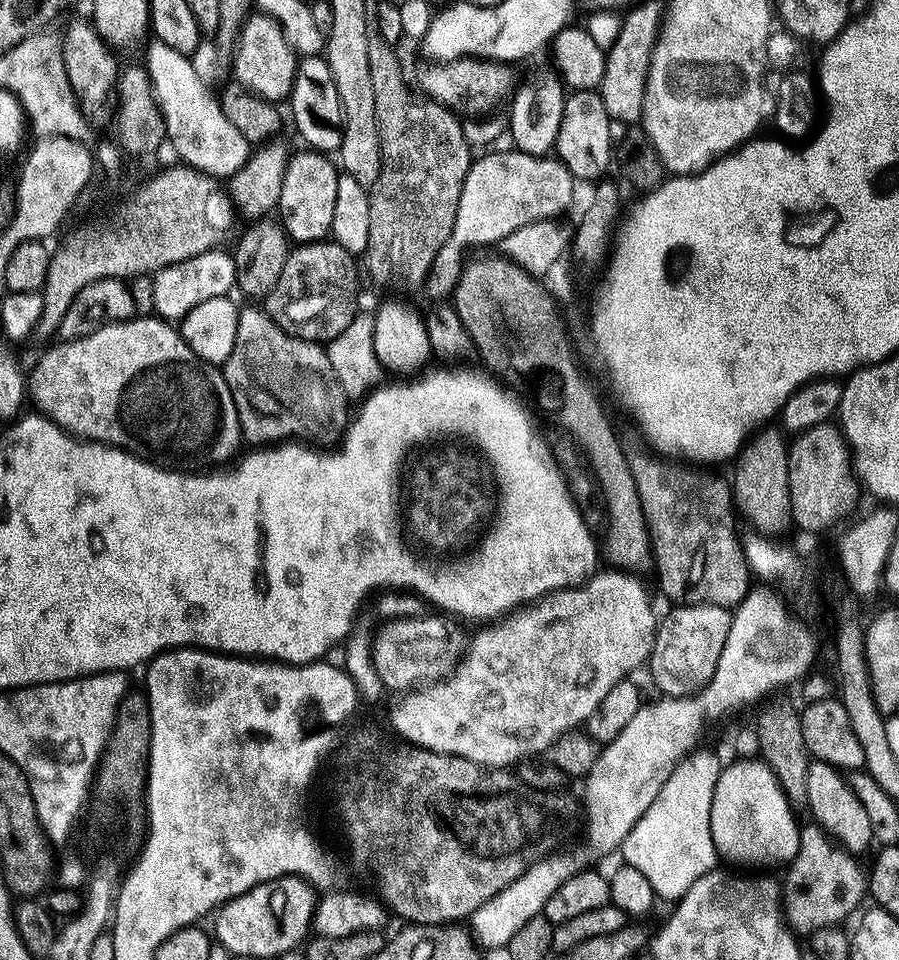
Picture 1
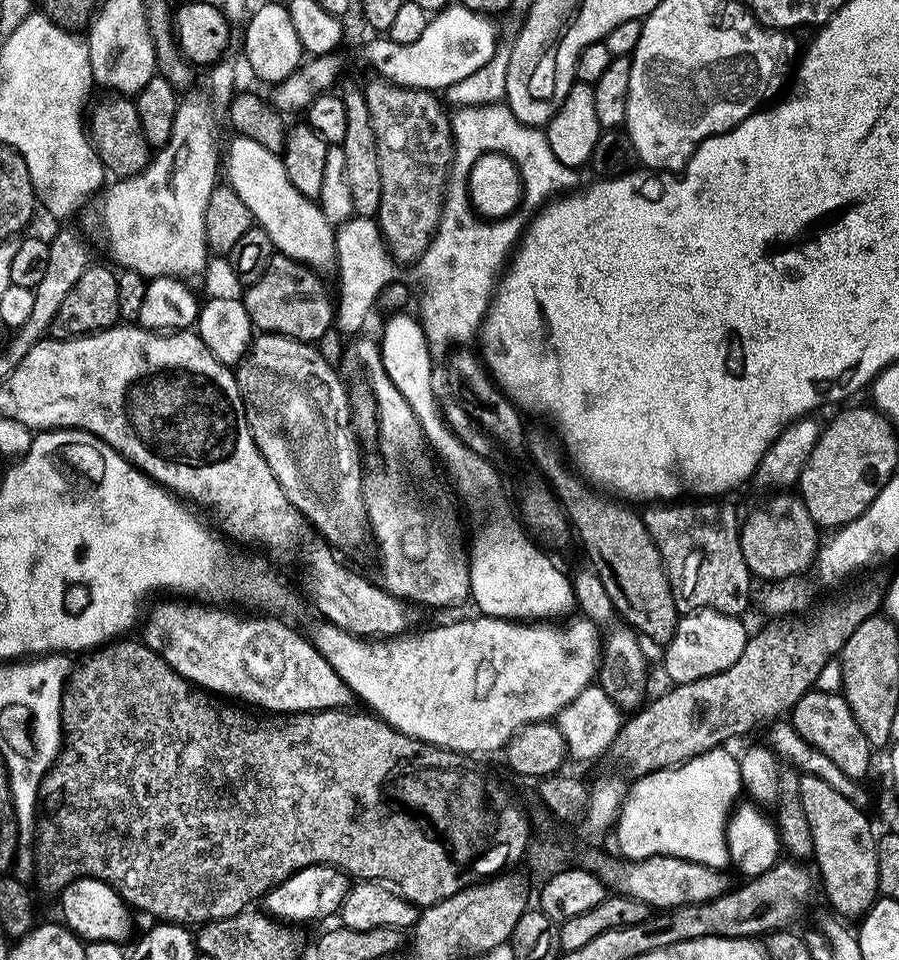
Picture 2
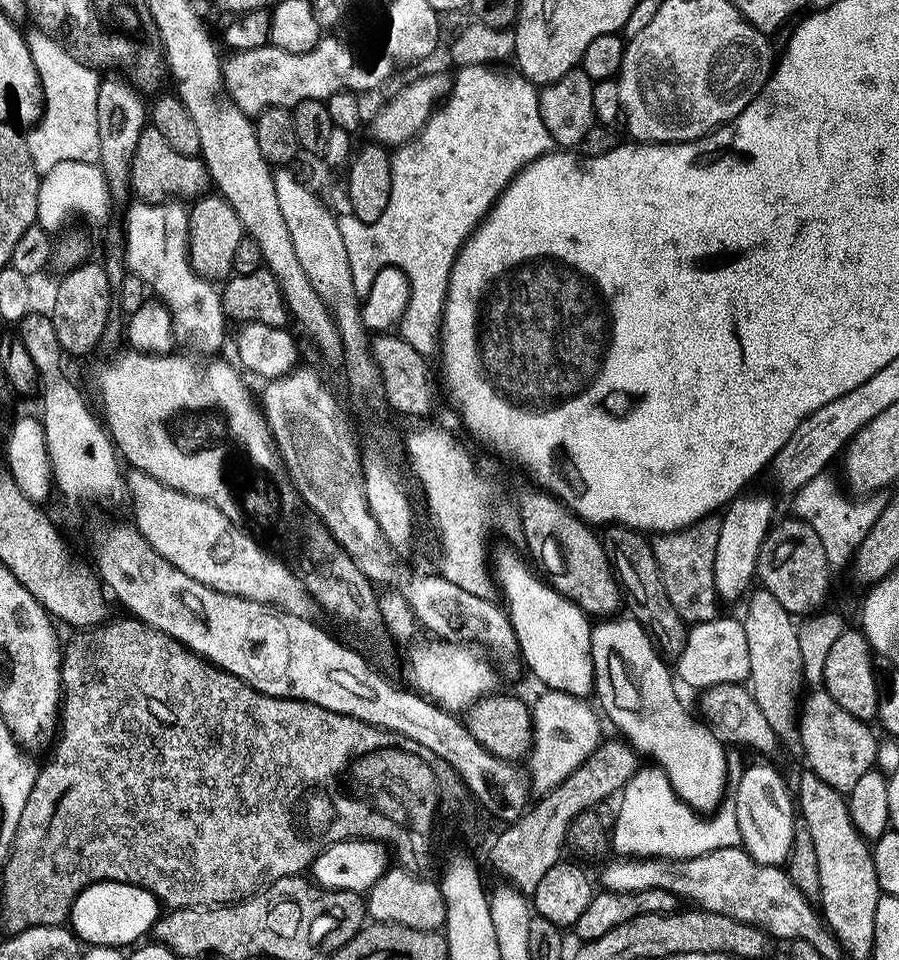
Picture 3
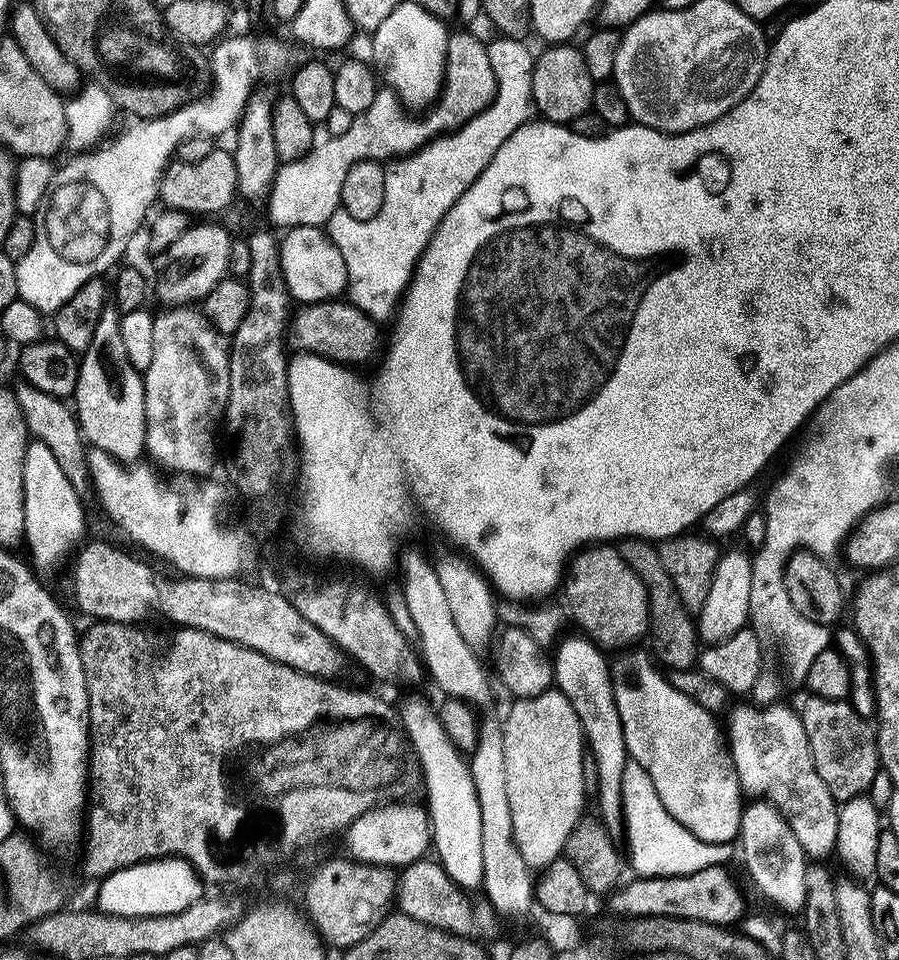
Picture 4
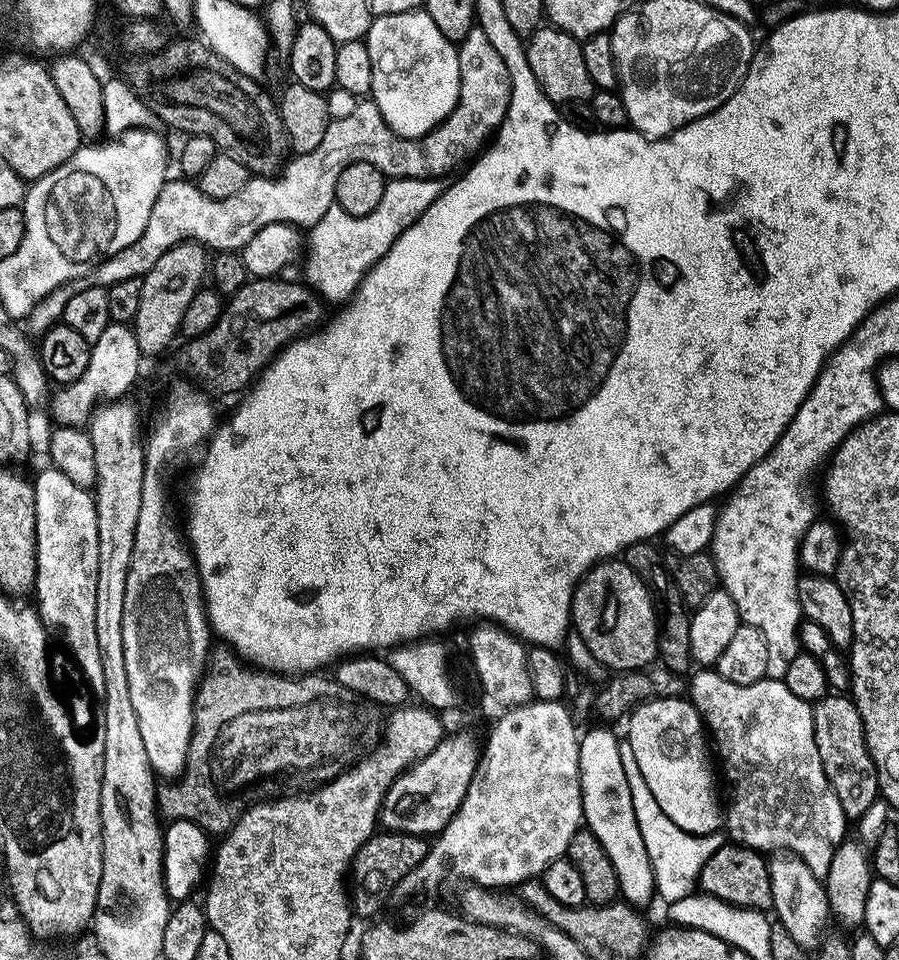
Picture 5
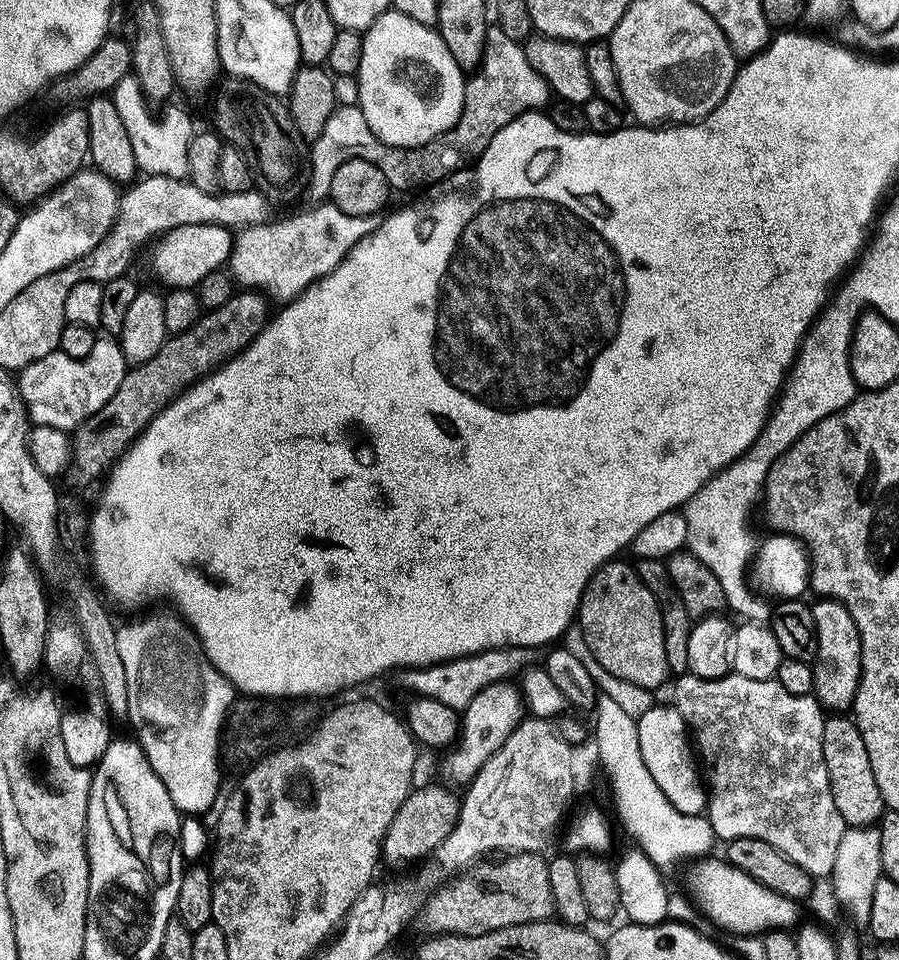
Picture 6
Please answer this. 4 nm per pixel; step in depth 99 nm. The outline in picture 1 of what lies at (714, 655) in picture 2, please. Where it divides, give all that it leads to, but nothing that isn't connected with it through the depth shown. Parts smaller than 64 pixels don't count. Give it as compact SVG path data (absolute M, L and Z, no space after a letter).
M709 604L693 608L676 606L671 610L673 612L665 620L663 617L659 621L656 642L652 646L652 680L660 687L661 697L693 697L711 683L718 670L722 650L726 649L730 635L733 613Z

